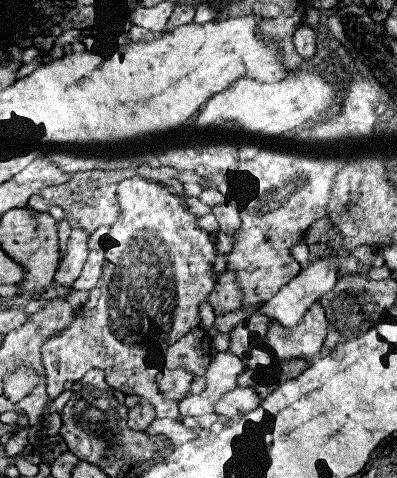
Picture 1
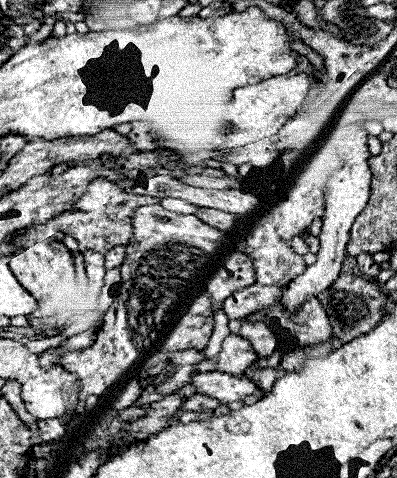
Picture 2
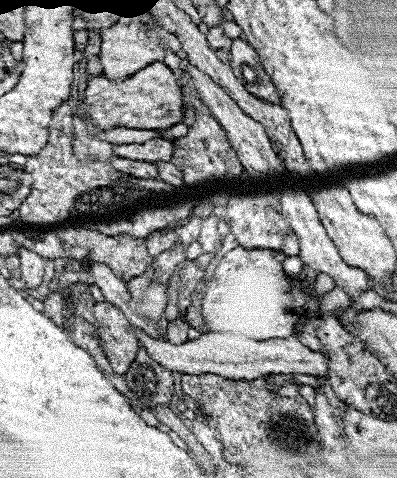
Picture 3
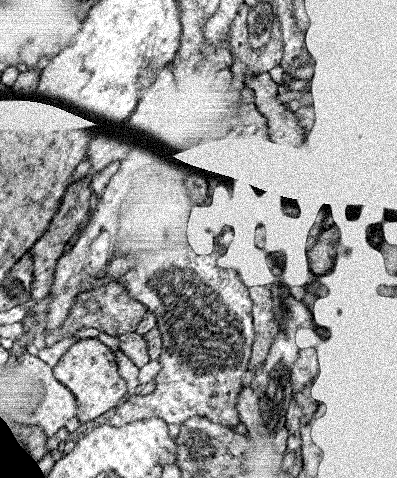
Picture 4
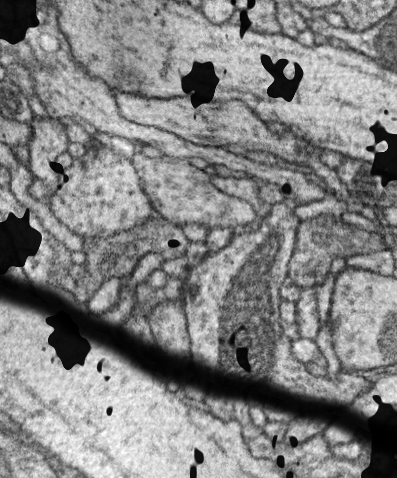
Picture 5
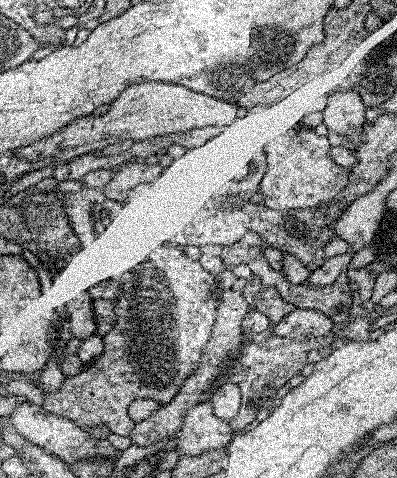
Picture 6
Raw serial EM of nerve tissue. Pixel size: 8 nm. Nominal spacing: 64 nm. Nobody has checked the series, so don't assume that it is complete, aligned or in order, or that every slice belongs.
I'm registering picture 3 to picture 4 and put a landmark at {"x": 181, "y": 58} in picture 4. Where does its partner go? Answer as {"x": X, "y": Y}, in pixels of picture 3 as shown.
{"x": 386, "y": 284}

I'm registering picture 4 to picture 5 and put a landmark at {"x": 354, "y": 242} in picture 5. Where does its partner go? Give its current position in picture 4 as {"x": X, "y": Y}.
{"x": 61, "y": 327}

